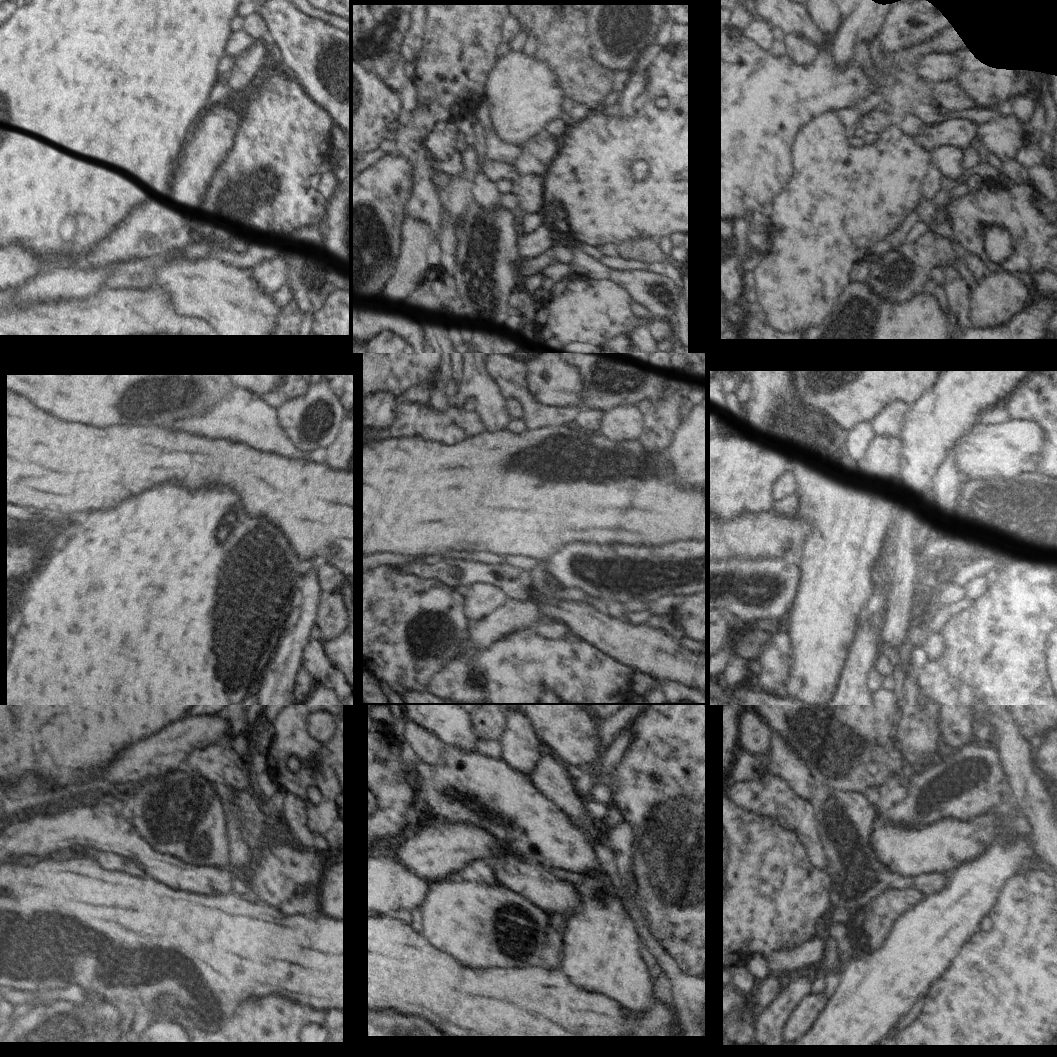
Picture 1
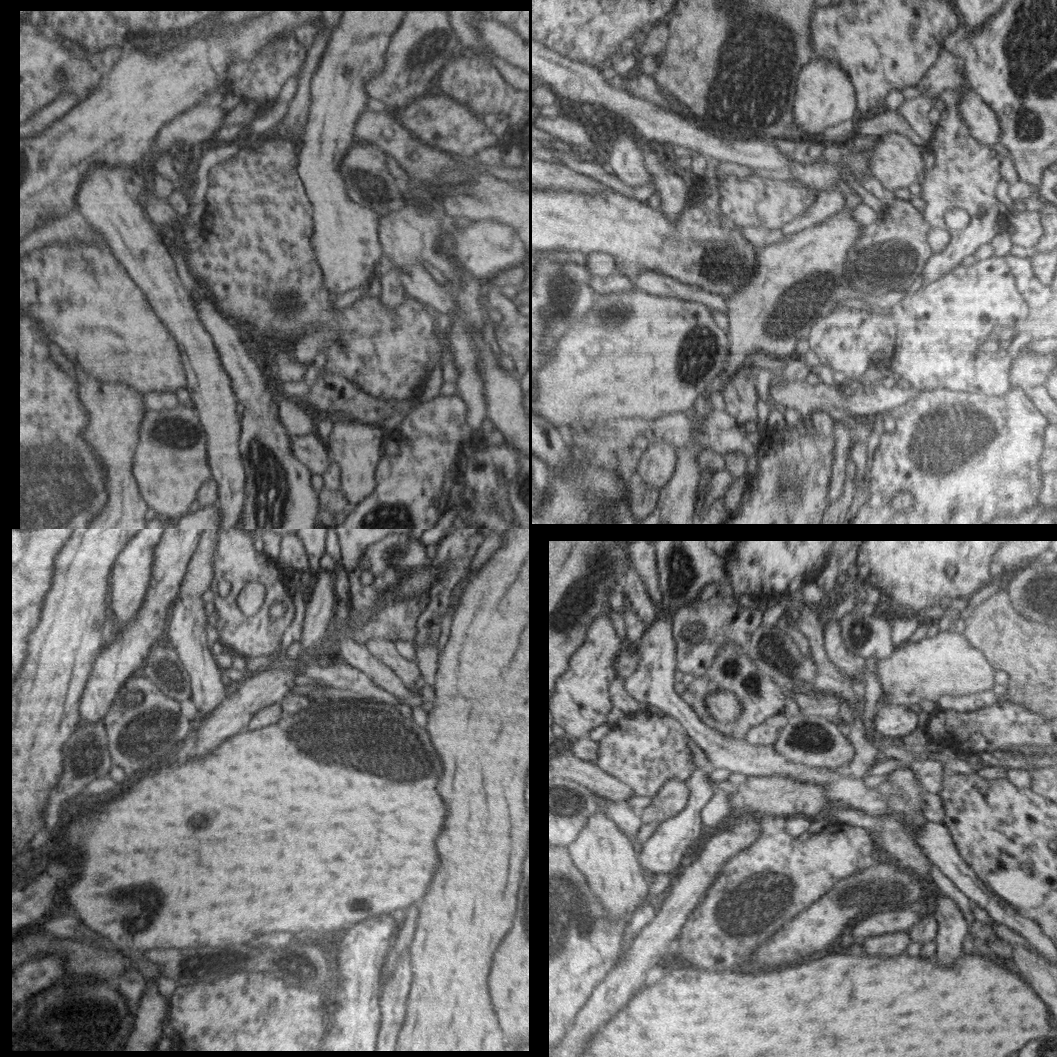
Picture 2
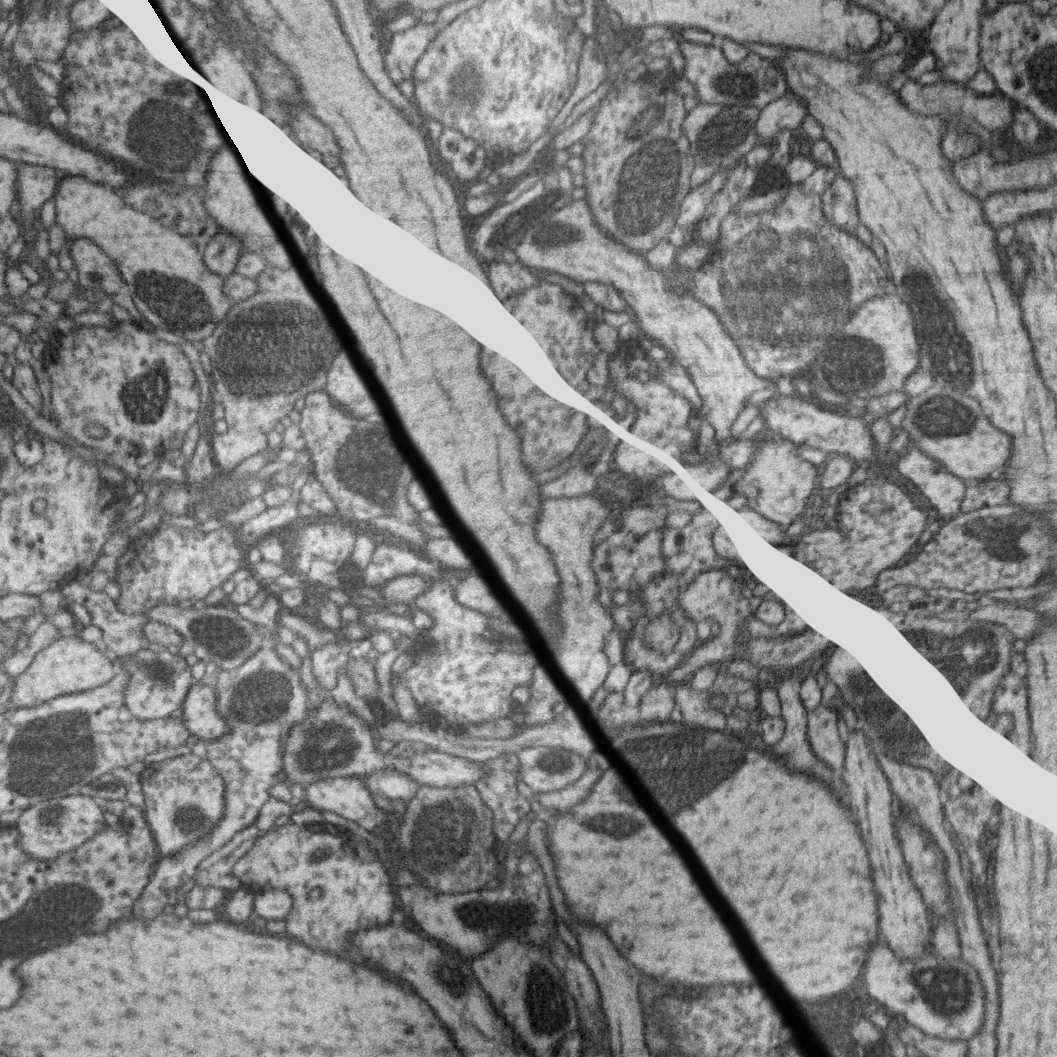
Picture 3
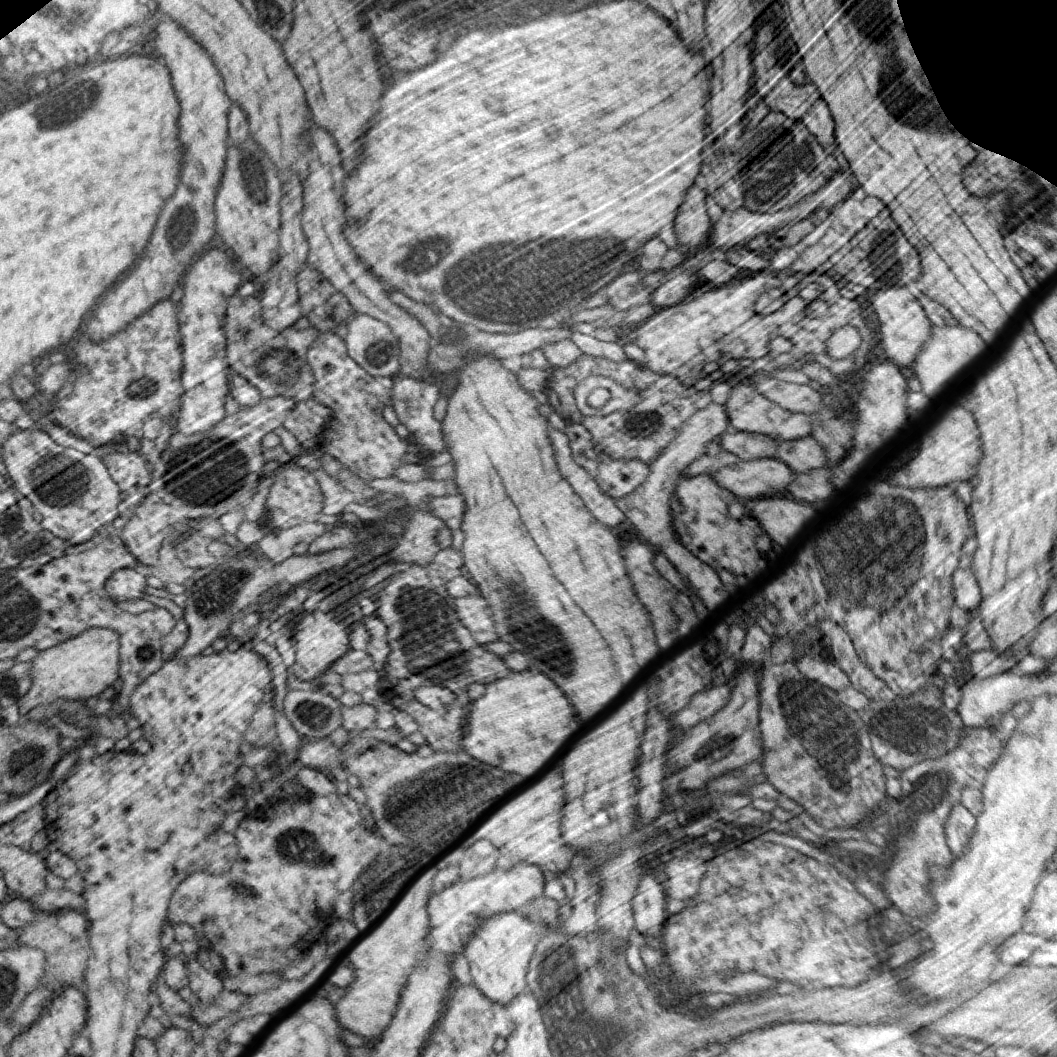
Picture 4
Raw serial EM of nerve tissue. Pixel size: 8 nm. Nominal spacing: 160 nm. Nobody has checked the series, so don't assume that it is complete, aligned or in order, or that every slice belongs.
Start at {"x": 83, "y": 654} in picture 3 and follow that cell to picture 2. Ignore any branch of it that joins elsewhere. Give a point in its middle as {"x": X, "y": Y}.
{"x": 947, "y": 666}

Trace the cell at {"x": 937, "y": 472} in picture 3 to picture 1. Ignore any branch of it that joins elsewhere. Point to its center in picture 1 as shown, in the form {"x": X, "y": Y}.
{"x": 379, "y": 884}

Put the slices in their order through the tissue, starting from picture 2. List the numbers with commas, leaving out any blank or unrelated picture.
2, 1, 4, 3

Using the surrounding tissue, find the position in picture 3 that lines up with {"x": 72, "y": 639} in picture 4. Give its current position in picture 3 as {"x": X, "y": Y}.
{"x": 89, "y": 695}

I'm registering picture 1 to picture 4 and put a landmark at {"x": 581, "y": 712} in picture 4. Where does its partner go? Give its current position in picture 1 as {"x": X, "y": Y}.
{"x": 728, "y": 494}

